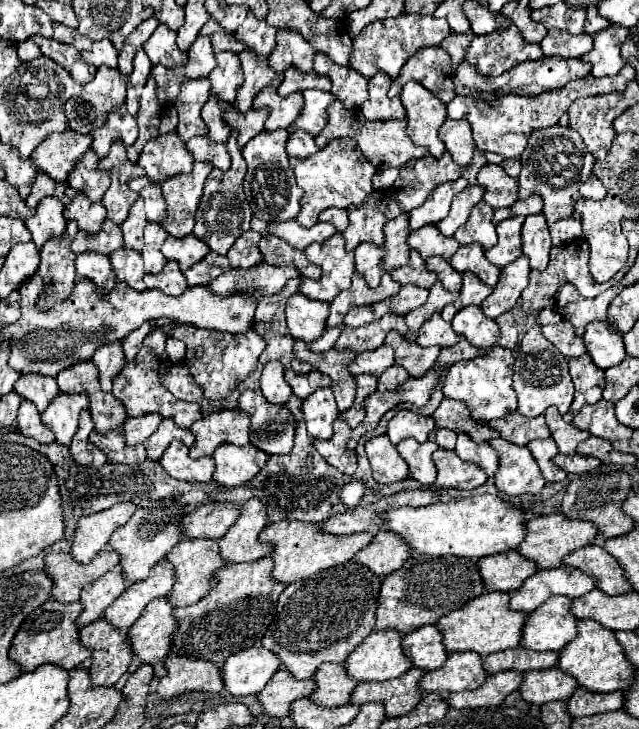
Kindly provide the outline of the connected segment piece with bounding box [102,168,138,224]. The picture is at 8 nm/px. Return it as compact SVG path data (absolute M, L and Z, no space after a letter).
M114 168L114 174L110 174L110 176L112 176L112 184L102 198L102 204L108 210L108 220L122 224L122 220L126 220L126 216L128 216L130 206L138 198L138 192L130 192L128 184L122 184L118 180L118 168Z

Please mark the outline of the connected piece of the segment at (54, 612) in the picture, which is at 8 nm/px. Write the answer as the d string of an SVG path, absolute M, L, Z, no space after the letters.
M48 600L46 604L42 604L34 612L30 612L26 616L26 620L22 622L22 628L18 630L16 638L12 640L10 658L14 658L14 662L18 662L22 666L22 670L28 670L28 672L44 662L62 666L66 670L80 666L92 654L92 650L88 646L84 646L80 640L80 626L76 620L82 614L82 610L84 610L84 606L80 602L62 604L56 600Z

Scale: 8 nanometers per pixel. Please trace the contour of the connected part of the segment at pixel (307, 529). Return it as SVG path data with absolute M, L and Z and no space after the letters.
M280 520L272 522L262 530L262 540L274 544L274 580L282 584L292 584L298 580L304 580L316 572L322 572L326 568L332 568L334 564L350 562L356 552L360 552L364 546L368 546L374 540L372 532L360 532L350 536L336 536L322 532L320 524L316 522L300 522L300 520Z

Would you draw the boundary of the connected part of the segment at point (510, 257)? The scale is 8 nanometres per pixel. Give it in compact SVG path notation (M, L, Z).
M512 216L496 224L498 230L498 244L486 250L486 258L496 264L498 268L504 268L506 264L514 262L518 256L522 256L522 240L520 240L520 228L524 218Z

